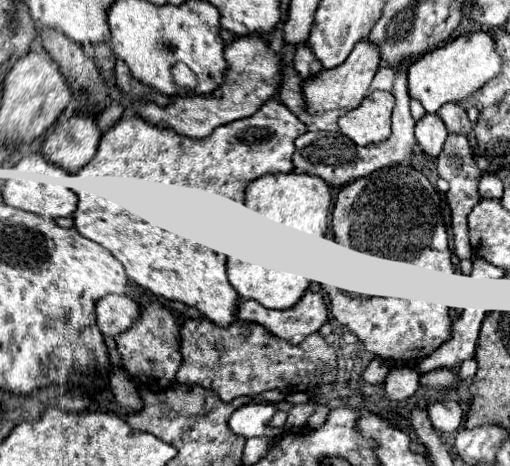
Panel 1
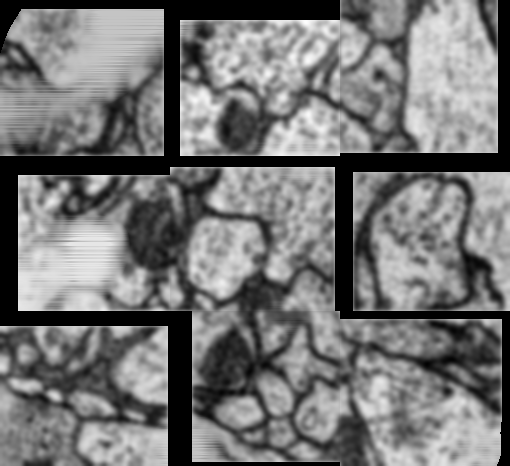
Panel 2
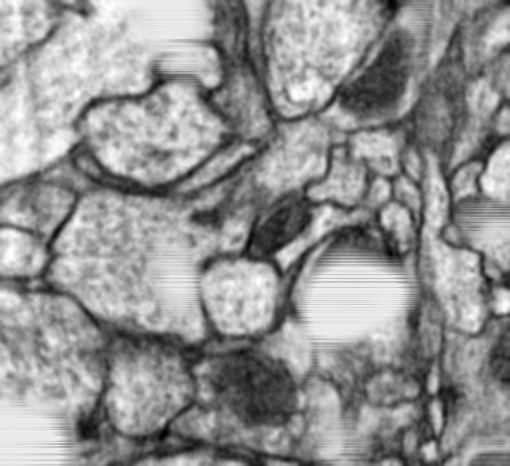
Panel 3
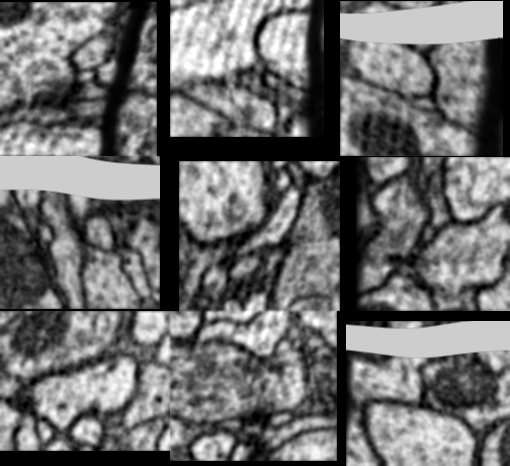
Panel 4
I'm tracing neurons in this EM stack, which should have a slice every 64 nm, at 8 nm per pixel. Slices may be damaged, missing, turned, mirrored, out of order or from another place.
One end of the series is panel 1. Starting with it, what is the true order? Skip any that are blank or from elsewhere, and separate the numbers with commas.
1, 4, 3, 2

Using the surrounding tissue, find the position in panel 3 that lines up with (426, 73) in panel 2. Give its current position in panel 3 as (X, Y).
(6, 165)

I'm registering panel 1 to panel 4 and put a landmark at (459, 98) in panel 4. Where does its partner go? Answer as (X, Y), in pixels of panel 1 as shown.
(93, 218)

